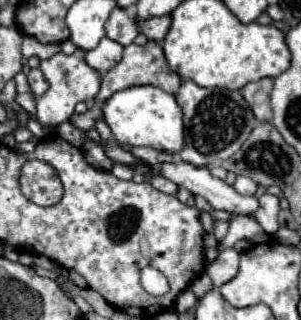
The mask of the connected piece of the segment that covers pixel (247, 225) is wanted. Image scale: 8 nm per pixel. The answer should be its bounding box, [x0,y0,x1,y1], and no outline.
[219,215,263,249]

